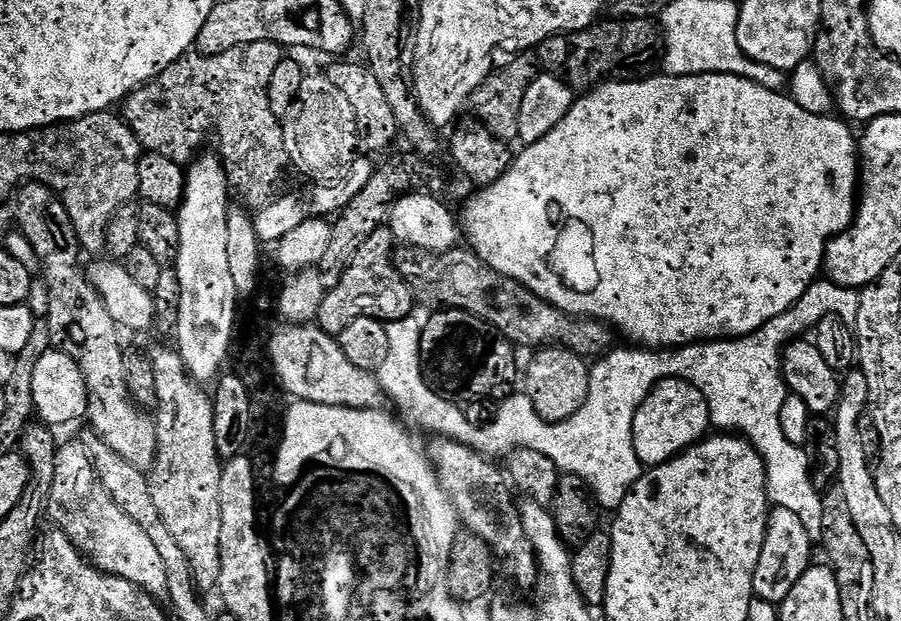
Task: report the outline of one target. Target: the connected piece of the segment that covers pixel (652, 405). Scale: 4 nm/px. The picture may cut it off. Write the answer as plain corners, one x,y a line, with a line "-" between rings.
672,377
657,384
638,417
636,452
641,463
648,468
666,464
705,439
711,431
712,411
714,408
707,393
691,381

